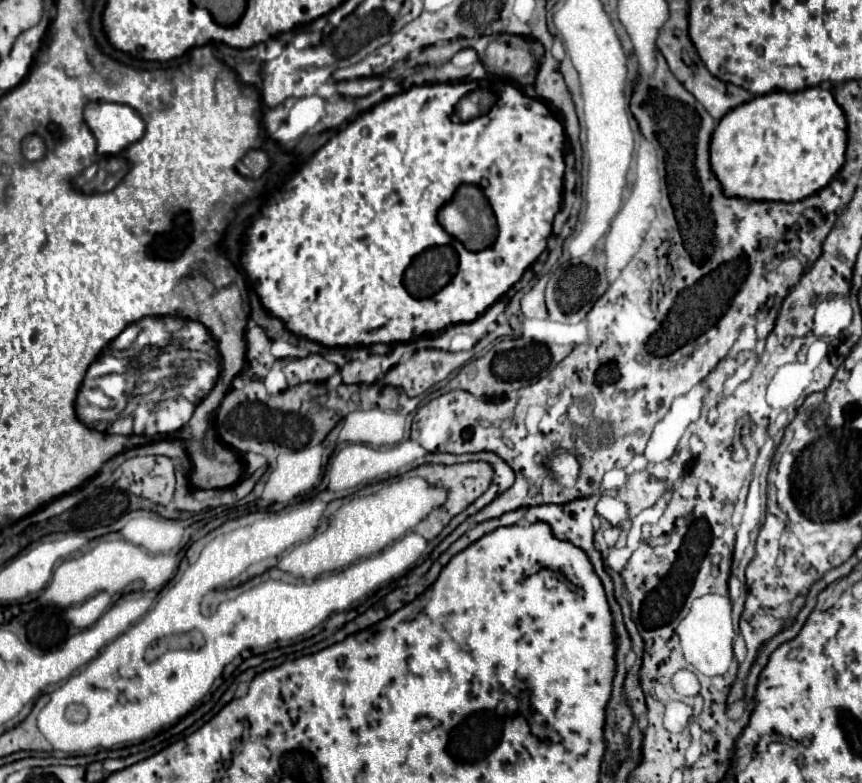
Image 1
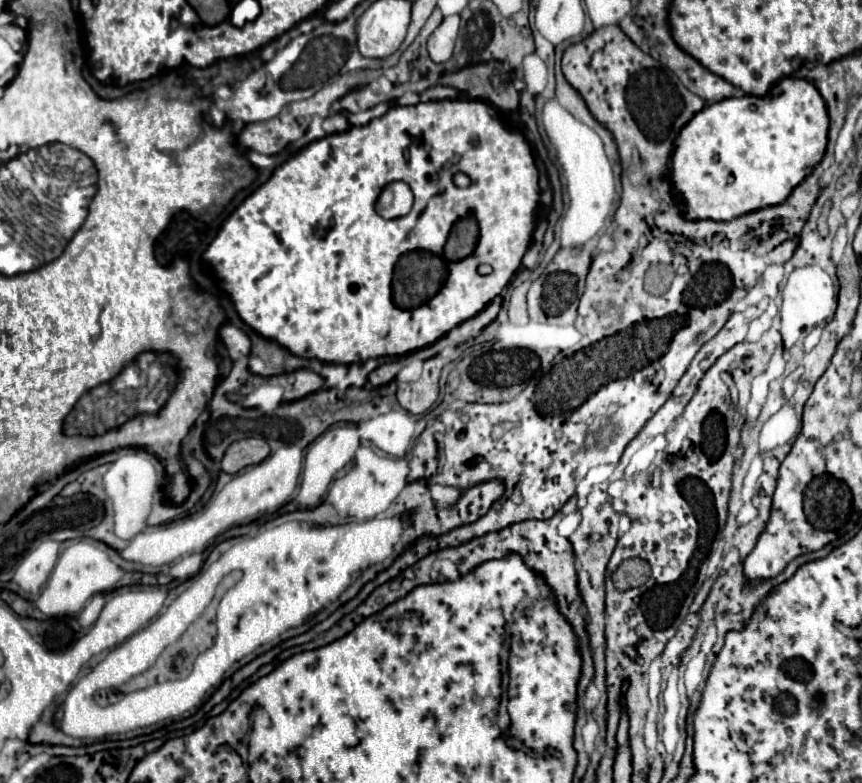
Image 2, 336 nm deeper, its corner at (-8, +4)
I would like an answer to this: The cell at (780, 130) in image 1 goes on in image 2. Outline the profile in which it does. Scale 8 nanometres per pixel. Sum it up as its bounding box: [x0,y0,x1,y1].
[672,77,830,221]

